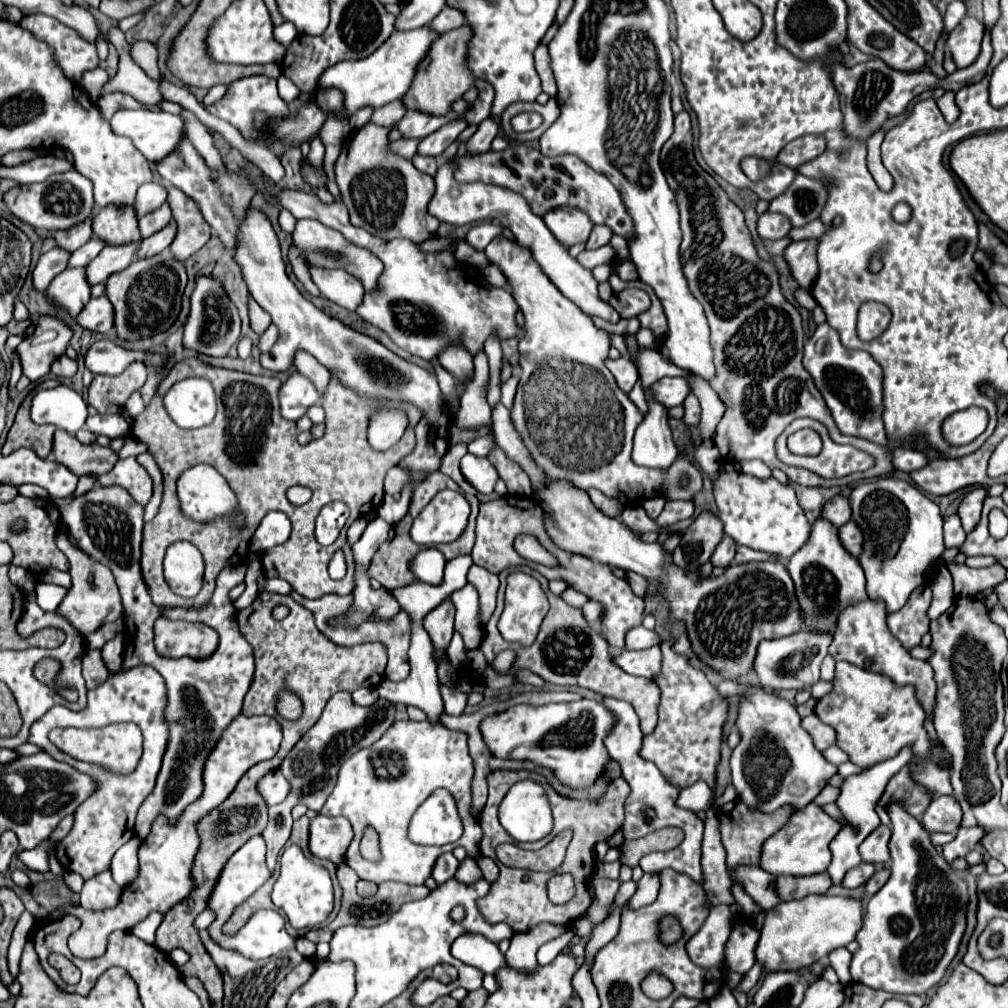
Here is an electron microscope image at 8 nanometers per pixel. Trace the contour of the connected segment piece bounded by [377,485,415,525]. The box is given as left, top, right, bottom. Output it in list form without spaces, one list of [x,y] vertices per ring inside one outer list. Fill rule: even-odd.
[[[407,485],[403,491],[401,491],[401,497],[399,499],[393,499],[393,497],[385,497],[381,507],[377,509],[379,517],[383,517],[387,523],[395,525],[401,521],[401,517],[407,513],[409,509],[409,501],[411,501],[411,491],[415,489],[415,485]]]

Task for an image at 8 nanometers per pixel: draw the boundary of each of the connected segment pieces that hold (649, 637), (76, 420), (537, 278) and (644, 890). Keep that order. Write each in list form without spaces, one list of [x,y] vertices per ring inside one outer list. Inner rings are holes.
[[[643,625],[631,629],[631,631],[627,633],[625,641],[627,641],[625,649],[629,649],[629,651],[641,651],[641,649],[649,649],[649,647],[653,647],[653,645],[661,645],[661,637],[659,637],[655,631],[645,629]]]
[[[67,385],[39,391],[31,403],[31,419],[39,425],[51,423],[67,433],[77,433],[87,419],[83,397]]]
[[[495,237],[487,245],[485,255],[505,273],[513,287],[513,297],[525,315],[525,335],[519,341],[519,365],[523,373],[519,379],[515,405],[511,409],[511,419],[521,437],[525,439],[531,457],[543,469],[543,473],[557,481],[569,481],[571,485],[577,485],[585,491],[593,487],[607,497],[619,497],[625,507],[641,507],[643,501],[657,495],[665,497],[667,501],[693,501],[693,497],[703,489],[703,477],[701,471],[685,457],[685,453],[681,453],[677,461],[665,471],[637,467],[631,461],[633,433],[635,427],[641,423],[643,415],[635,407],[635,403],[625,393],[621,393],[615,383],[615,377],[605,367],[605,359],[611,347],[609,333],[597,329],[591,317],[587,317],[575,303],[571,303],[565,295],[559,293],[559,289],[535,263],[529,249],[509,241],[507,237]],[[681,475],[689,475],[689,485],[683,489],[679,487]]]
[[[645,873],[637,885],[639,885],[637,893],[629,899],[629,905],[631,905],[633,909],[643,907],[643,905],[649,905],[649,903],[653,903],[653,901],[657,899],[657,891],[659,891],[659,875]]]

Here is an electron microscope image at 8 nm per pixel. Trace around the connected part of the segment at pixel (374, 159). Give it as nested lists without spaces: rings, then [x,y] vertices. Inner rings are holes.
[[[365,123],[359,131],[355,131],[343,143],[339,159],[335,161],[335,181],[341,189],[341,199],[349,209],[353,225],[367,229],[373,235],[377,231],[377,237],[403,237],[413,243],[421,243],[435,237],[439,227],[439,221],[427,211],[427,203],[435,193],[433,177],[415,169],[411,159],[405,159],[389,149],[391,129],[395,129],[395,125],[381,127]],[[419,213],[425,219],[423,223],[419,221]]]

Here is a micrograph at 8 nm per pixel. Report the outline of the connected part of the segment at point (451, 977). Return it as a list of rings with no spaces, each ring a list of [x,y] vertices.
[[[437,964],[436,966],[430,969],[431,973],[434,973],[432,974],[434,976],[431,978],[437,979],[444,984],[450,984],[458,978],[457,969],[449,964]]]

